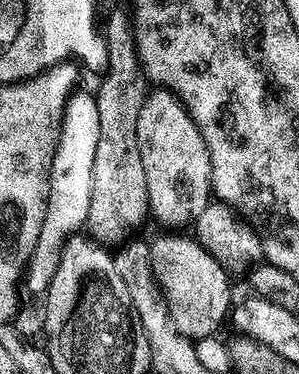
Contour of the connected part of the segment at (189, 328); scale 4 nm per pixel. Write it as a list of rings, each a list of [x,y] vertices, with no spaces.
[[[163,233],[160,239],[150,240],[151,273],[171,314],[175,330],[189,340],[215,335],[228,318],[233,307],[228,272],[194,237],[186,239],[183,233]]]

